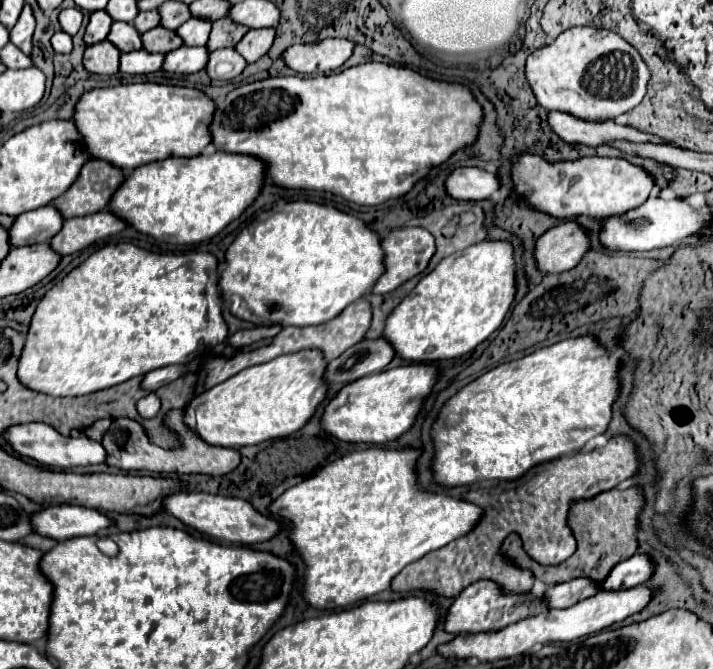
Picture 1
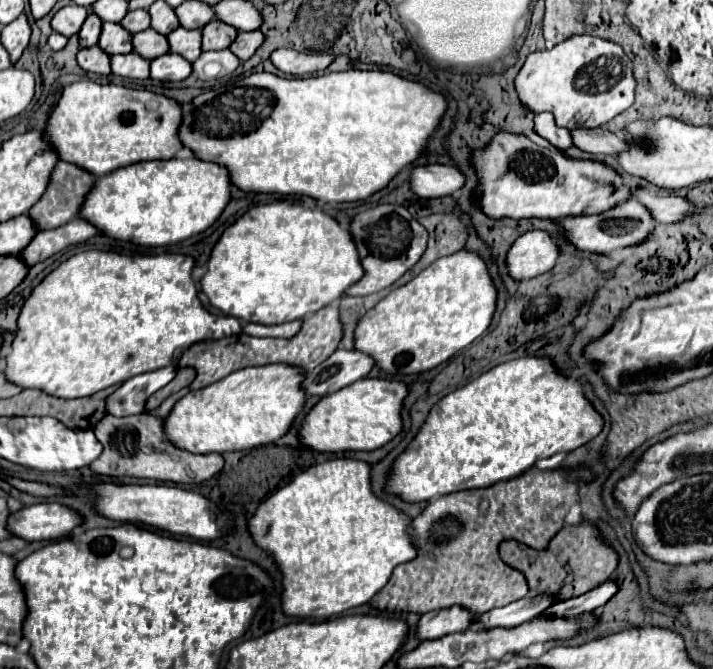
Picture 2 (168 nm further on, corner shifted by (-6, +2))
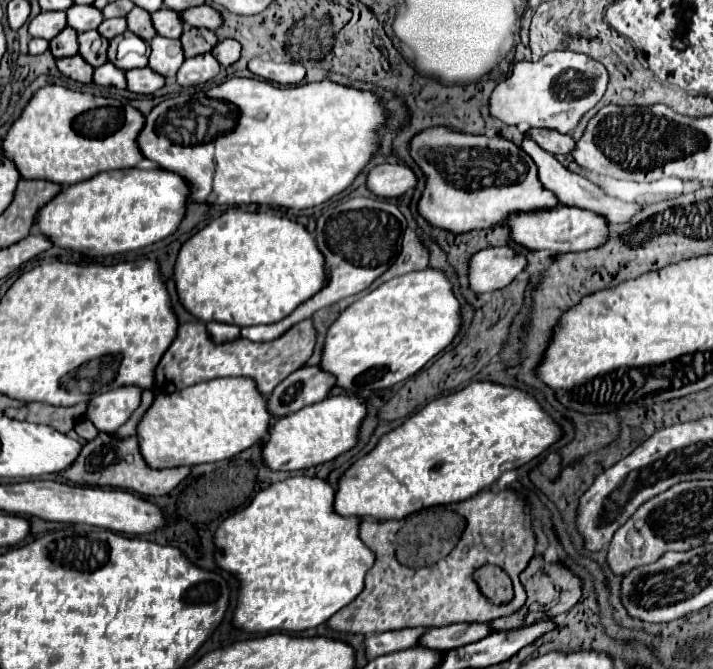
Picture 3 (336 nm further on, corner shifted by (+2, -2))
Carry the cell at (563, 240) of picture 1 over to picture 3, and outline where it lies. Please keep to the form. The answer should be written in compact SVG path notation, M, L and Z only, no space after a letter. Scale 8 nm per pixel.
M508 245L482 249L470 259L472 291L482 295L504 289L518 277L518 273L526 269L526 265L526 257Z

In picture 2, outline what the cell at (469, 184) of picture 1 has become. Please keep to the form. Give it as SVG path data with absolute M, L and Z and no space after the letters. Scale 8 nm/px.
M418 165L410 169L410 191L418 197L442 197L458 191L464 175L450 165Z

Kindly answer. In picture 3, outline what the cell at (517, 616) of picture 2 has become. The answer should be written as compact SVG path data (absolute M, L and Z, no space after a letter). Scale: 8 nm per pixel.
M452 623L444 627L432 627L426 631L426 637L422 637L422 645L438 651L450 651L484 639L490 635L490 631L492 629L488 623Z

